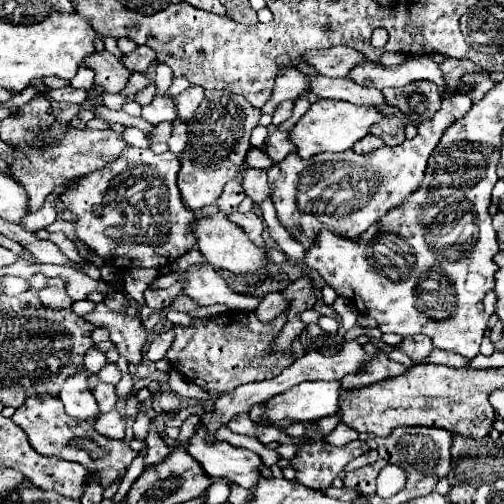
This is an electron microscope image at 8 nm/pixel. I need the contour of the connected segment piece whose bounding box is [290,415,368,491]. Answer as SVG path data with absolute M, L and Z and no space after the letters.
M332 415L332 419L316 419L316 421L308 421L306 425L306 443L298 443L298 453L290 459L290 467L296 471L296 481L304 483L306 487L318 489L318 491L326 491L332 481L340 475L340 471L358 455L368 453L368 445L364 441L352 441L346 443L344 447L334 447L326 441L326 437L336 429L336 425L340 423L340 415Z

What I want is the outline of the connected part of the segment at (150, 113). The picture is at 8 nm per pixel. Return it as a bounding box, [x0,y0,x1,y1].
[142,97,176,125]

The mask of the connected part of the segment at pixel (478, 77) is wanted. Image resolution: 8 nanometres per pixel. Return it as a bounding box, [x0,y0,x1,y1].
[462,71,494,103]

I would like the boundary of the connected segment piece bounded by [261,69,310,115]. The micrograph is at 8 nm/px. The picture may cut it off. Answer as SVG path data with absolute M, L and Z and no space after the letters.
M284 69L276 77L276 85L272 89L272 95L261 108L262 114L272 115L282 101L298 99L302 89L306 89L306 87L310 87L310 81L298 69Z

